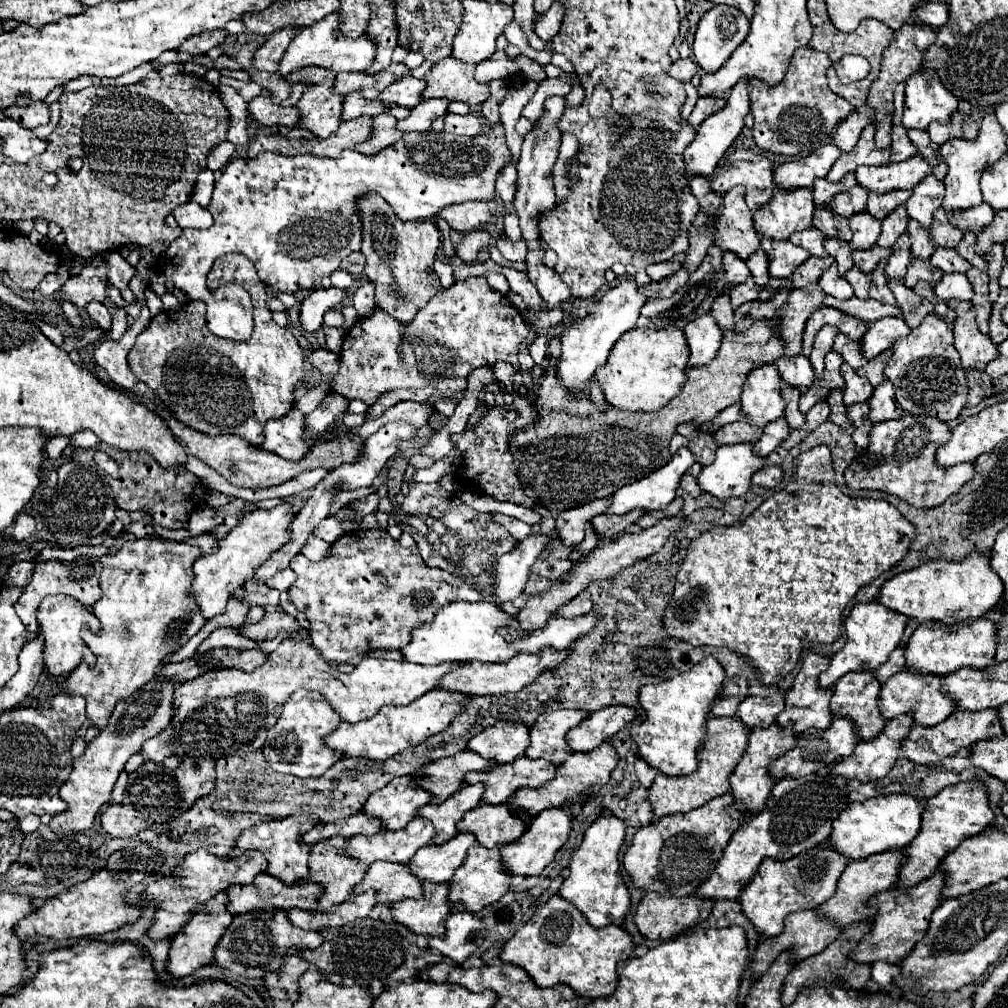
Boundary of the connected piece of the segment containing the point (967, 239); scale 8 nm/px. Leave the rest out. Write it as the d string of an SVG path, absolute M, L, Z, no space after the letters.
M965 233L965 237L961 239L957 251L959 251L959 255L961 255L965 261L969 261L973 267L977 267L977 269L981 269L981 271L987 269L985 257L979 257L979 255L975 253L975 235Z

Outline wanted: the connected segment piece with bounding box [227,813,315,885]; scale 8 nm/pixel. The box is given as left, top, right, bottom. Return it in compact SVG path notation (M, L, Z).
M295 813L291 817L285 819L277 819L277 821L267 821L267 823L257 823L249 829L245 829L239 839L235 841L235 847L231 849L231 853L227 857L239 857L239 851L249 851L249 849L257 849L265 855L267 859L267 867L265 873L269 873L271 877L277 877L279 881L293 885L295 881L307 877L307 857L309 857L309 845L301 843L301 835L305 831L309 831L311 827L315 827L315 821L305 821L301 823L301 813Z

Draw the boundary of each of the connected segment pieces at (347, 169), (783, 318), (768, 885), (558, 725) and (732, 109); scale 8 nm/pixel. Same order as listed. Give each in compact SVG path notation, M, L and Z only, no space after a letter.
M501 123L497 125L491 125L487 127L487 133L481 133L477 137L459 137L459 135L449 135L445 131L427 131L427 133L403 133L403 139L397 141L395 145L391 147L385 147L383 151L375 153L375 155L363 155L363 153L357 153L357 151L351 151L351 149L345 149L343 155L339 159L329 159L329 157L313 157L313 155L299 155L299 157L283 157L283 155L277 155L277 153L259 153L255 159L233 159L227 163L227 167L221 171L221 177L215 181L215 191L213 191L213 199L207 207L207 211L213 215L215 223L213 227L205 229L205 231L199 231L199 229L185 229L181 235L171 243L166 250L166 263L165 267L158 267L158 272L167 279L173 281L173 285L177 289L181 289L187 299L203 301L207 305L206 325L219 337L227 337L227 339L233 339L233 341L247 341L251 337L251 331L253 331L253 307L251 307L251 297L249 293L241 287L241 285L221 285L219 289L211 291L207 287L207 273L213 265L213 261L219 257L219 255L227 255L227 253L243 253L247 255L255 267L257 267L257 273L259 273L259 279L263 283L267 283L267 287L275 289L275 291L283 291L283 293L299 293L299 291L309 291L313 287L315 281L323 279L323 277L329 277L333 271L339 269L341 261L351 255L353 251L359 251L361 249L361 233L363 233L363 223L361 223L361 217L359 217L359 209L357 209L357 201L369 193L377 193L381 195L395 211L395 215L401 219L401 221L419 221L419 219L433 219L441 209L445 209L447 205L455 205L455 203L465 203L465 201L489 201L489 199L495 199L495 181L497 181L497 175L499 171L513 163L513 155L505 143L505 129Z
M815 283L807 289L795 289L789 293L787 303L775 315L773 323L777 329L777 335L785 343L785 357L795 357L801 353L801 339L803 339L803 327L805 321L813 315L815 309L821 307L825 293Z
M821 843L789 861L765 859L755 877L741 891L741 911L753 923L759 935L777 937L783 933L783 921L789 913L817 909L833 895L845 863L847 857L833 851L827 843Z
M571 709L541 713L531 727L531 745L527 747L525 755L529 759L545 759L553 765L563 765L573 753L565 743L565 735L583 719L587 719L583 711Z
M739 83L739 87L733 87L731 93L729 93L729 99L727 99L727 105L723 107L723 111L707 117L699 129L697 129L697 135L693 139L693 143L683 151L683 161L687 165L685 169L685 175L687 177L711 177L719 159L723 157L723 153L731 147L731 143L735 141L735 137L741 133L743 129L743 117L749 113L749 91L747 91L747 83Z

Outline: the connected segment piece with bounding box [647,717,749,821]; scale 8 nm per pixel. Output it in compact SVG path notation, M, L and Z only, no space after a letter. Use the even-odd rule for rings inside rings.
M711 717L705 723L705 739L703 745L697 751L697 771L683 777L655 777L653 785L649 787L647 801L653 807L653 821L675 815L675 813L687 813L691 809L697 809L699 805L705 805L707 801L723 795L729 791L729 775L739 763L741 755L747 749L749 731L743 727L743 723L737 723L735 717Z

